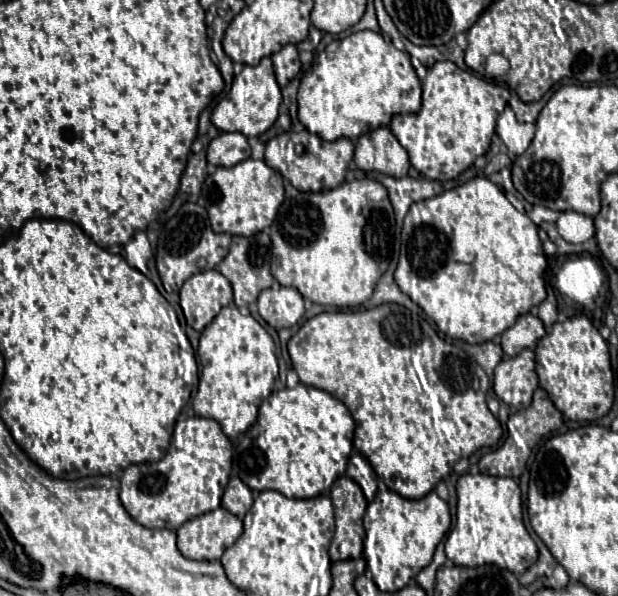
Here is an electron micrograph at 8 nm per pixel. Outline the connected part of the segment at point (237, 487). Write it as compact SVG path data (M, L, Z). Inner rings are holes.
M233 477L225 487L221 507L243 519L245 513L251 509L251 505L253 505L253 491L239 477Z

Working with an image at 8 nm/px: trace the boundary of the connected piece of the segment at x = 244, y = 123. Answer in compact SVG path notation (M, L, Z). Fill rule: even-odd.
M265 57L255 67L251 65L243 67L243 71L233 79L229 95L223 97L213 109L211 121L219 131L227 131L227 133L237 131L243 133L245 137L257 137L275 123L279 115L279 107L281 107L281 89L273 73L273 63L269 57Z

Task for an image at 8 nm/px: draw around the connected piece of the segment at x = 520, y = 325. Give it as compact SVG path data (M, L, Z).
M527 313L521 315L513 327L501 335L501 347L509 357L515 357L523 349L535 349L537 341L545 335L545 325L539 317Z

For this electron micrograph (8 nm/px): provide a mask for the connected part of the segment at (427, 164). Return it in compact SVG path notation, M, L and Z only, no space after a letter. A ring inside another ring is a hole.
M439 61L427 69L423 81L423 107L417 115L395 115L389 129L407 149L411 165L433 181L449 181L463 173L473 161L483 155L495 133L497 117L507 105L503 89L459 69L451 61Z

